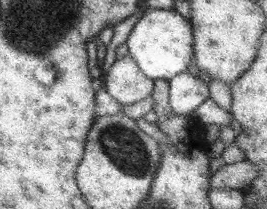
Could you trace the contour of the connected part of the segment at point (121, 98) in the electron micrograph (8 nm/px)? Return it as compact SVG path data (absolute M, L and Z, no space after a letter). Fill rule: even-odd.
M129 56L117 59L103 80L105 90L123 106L139 102L152 93L155 86Z

